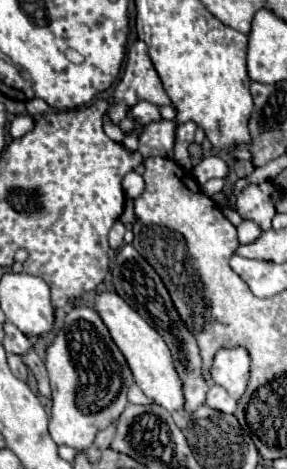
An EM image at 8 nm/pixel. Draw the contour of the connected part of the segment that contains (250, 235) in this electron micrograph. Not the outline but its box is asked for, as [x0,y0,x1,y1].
[238,221,260,243]

